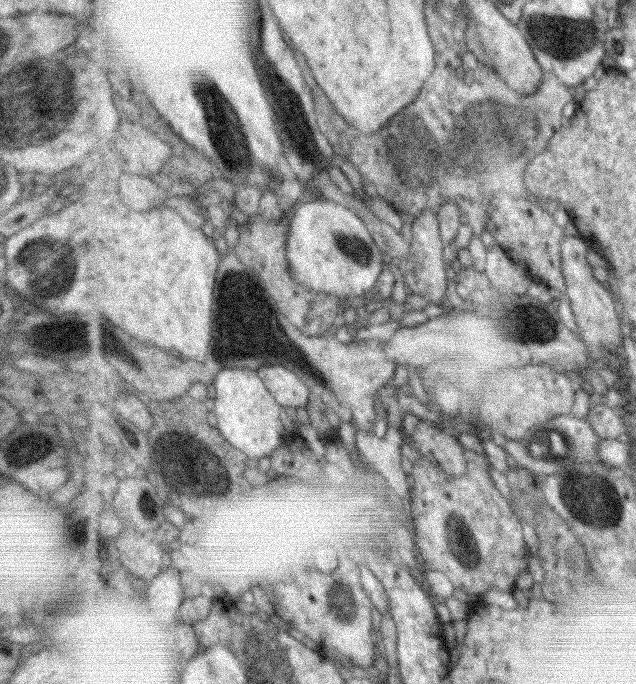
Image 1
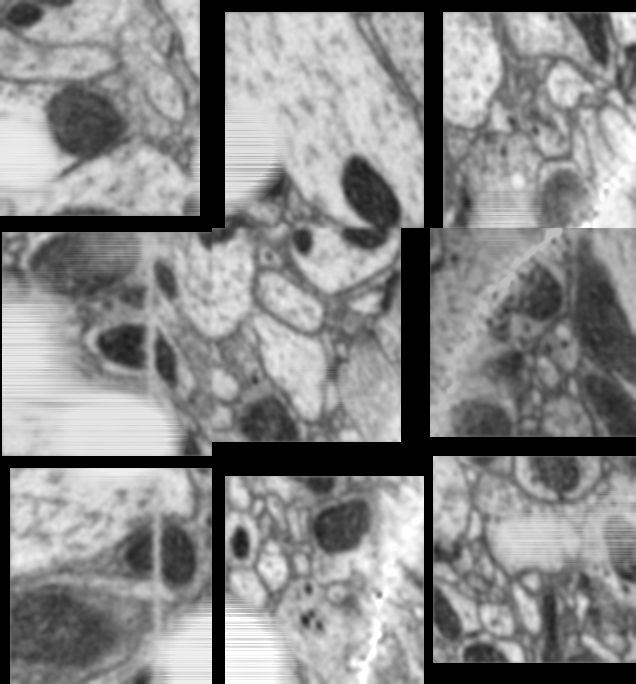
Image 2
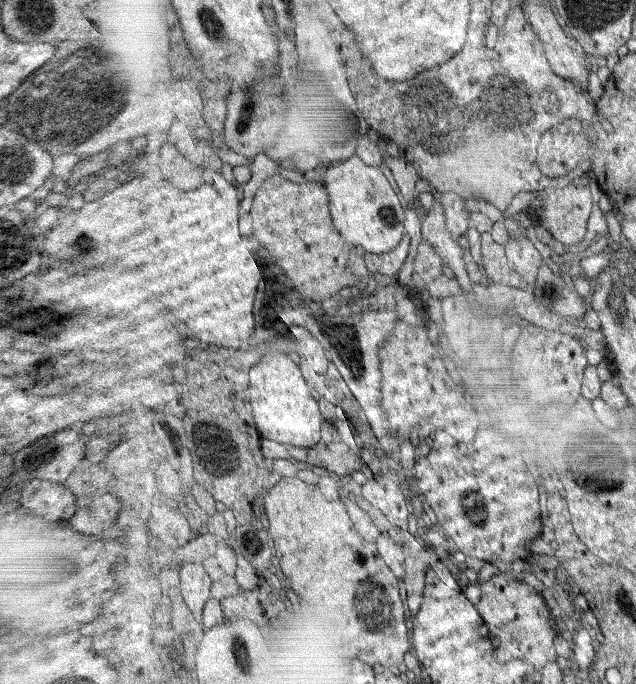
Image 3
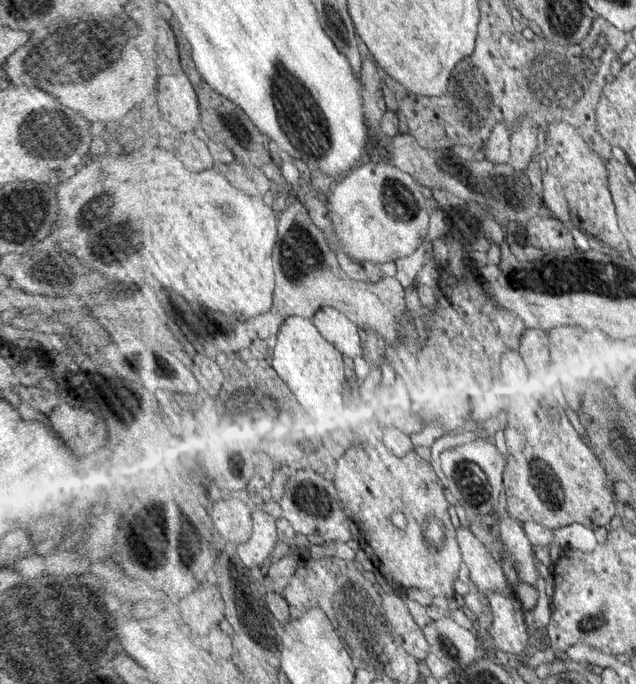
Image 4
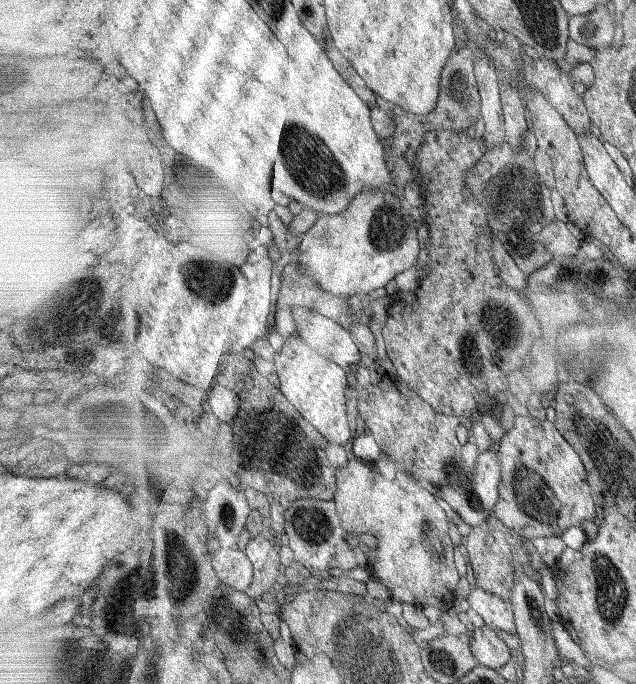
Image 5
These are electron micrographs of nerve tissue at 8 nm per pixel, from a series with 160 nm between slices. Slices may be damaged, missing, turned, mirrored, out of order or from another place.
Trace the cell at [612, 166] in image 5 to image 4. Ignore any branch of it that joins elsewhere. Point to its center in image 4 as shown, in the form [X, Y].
[634, 219]

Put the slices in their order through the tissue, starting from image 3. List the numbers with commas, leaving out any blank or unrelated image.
3, 1, 4, 5, 2

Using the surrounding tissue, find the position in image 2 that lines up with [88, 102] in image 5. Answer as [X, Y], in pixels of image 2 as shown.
[113, 27]

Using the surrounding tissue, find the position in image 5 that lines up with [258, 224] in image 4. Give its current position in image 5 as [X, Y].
[237, 286]

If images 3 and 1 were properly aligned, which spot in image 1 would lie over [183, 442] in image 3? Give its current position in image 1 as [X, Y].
[138, 453]

